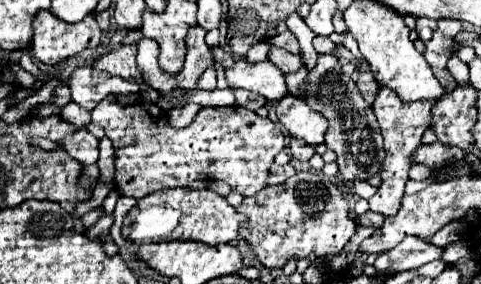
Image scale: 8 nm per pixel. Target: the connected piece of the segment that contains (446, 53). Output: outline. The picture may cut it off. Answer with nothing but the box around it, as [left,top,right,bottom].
[416,19,462,91]

